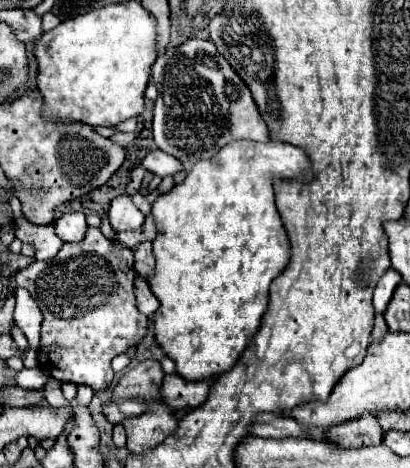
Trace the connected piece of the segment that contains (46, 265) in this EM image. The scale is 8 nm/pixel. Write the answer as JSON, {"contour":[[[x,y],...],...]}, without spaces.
{"contour":[[[90,227],[80,243],[64,243],[52,259],[34,261],[16,273],[18,287],[24,287],[32,293],[44,315],[38,367],[48,377],[54,377],[58,381],[72,381],[76,385],[88,385],[94,391],[110,387],[114,379],[110,361],[116,355],[126,353],[130,347],[138,345],[148,329],[148,317],[136,309],[134,277],[136,271],[132,251],[118,241],[106,239],[96,227]]]}

